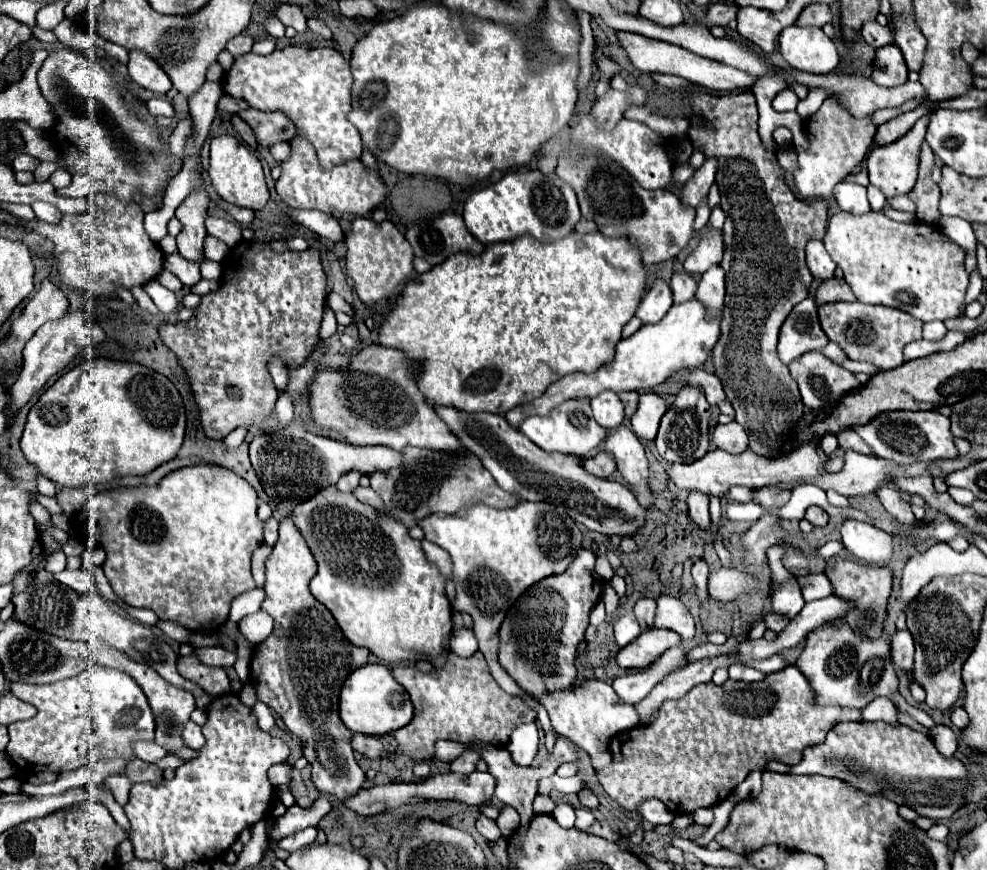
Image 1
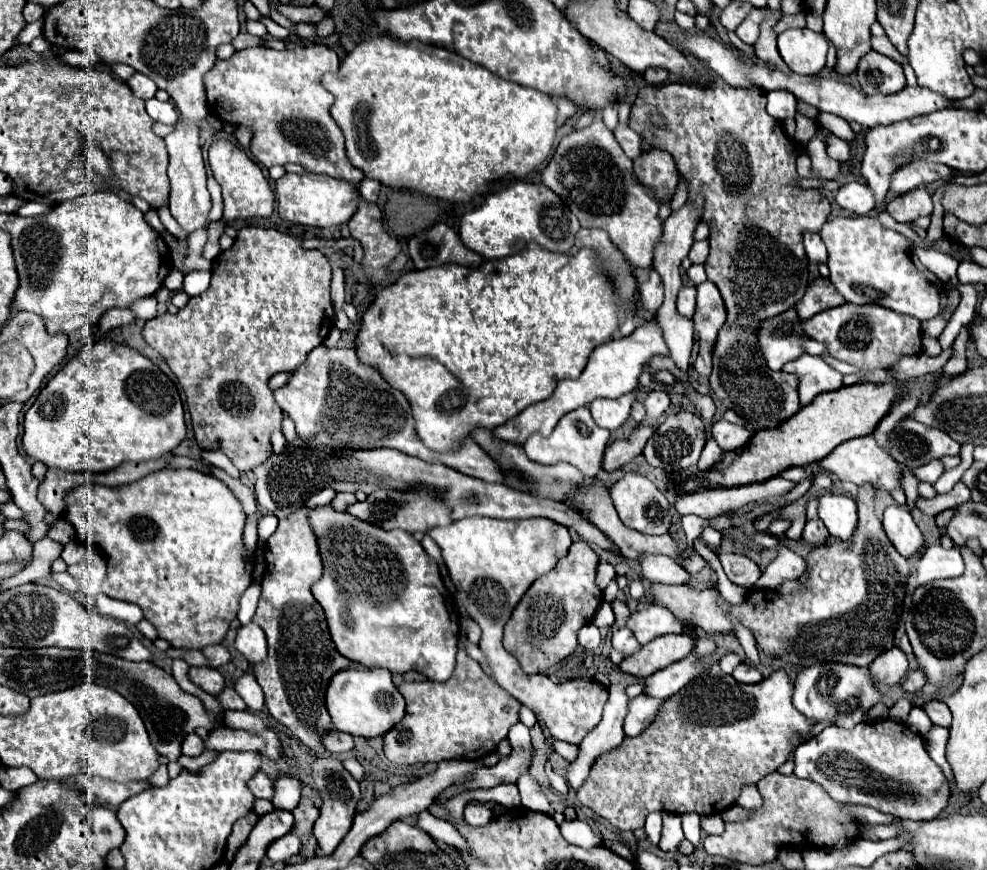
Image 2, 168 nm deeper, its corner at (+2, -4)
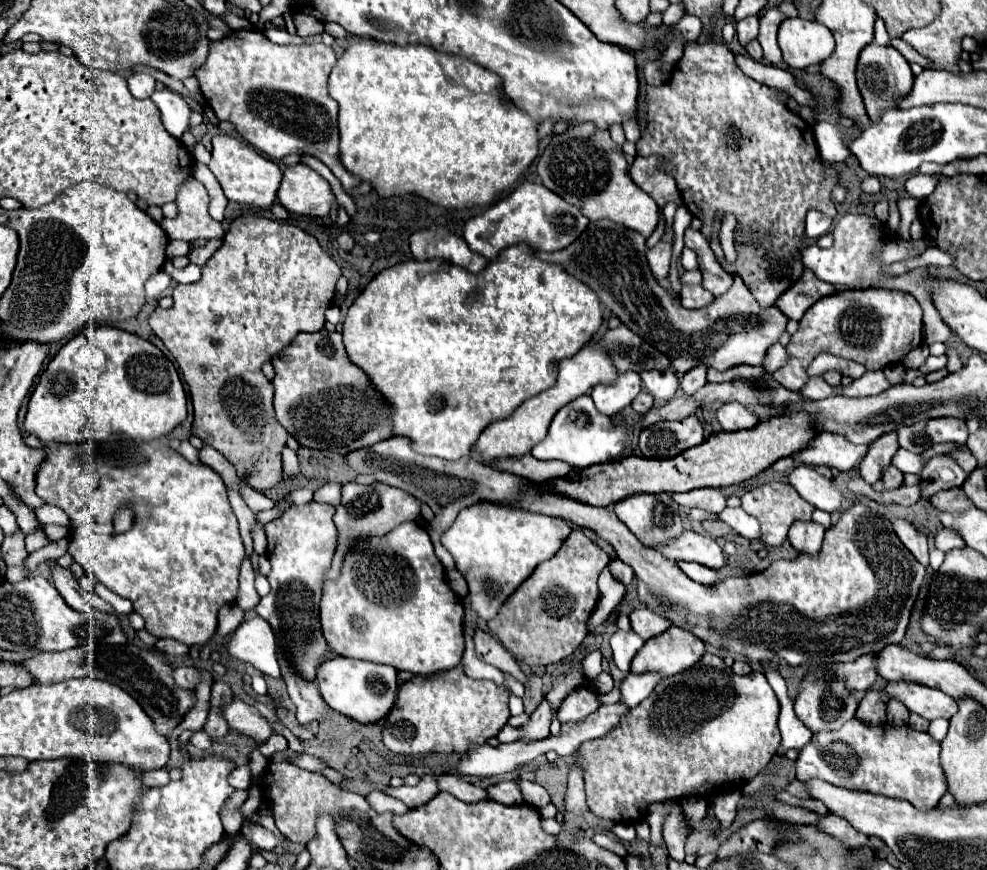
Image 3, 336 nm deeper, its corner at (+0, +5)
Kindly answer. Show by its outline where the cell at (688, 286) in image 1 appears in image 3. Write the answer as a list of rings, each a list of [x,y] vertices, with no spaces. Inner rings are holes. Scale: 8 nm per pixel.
[[[682,286],[682,290],[680,290],[680,300],[682,300],[682,306],[684,308],[688,308],[688,310],[696,310],[696,308],[704,308],[704,306],[708,306],[712,300],[714,300],[714,296],[708,292],[708,290],[704,290],[702,286]]]

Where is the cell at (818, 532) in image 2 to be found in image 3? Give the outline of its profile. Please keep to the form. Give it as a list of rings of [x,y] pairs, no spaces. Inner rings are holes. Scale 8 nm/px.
[[[794,522],[788,532],[788,540],[798,550],[800,554],[816,556],[818,550],[822,548],[822,538],[824,538],[824,528],[816,522]]]

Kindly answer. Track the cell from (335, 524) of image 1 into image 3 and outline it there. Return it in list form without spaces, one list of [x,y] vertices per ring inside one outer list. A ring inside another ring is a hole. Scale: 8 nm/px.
[[[404,522],[382,538],[366,538],[356,544],[344,558],[342,574],[336,580],[326,580],[322,590],[322,634],[334,654],[390,664],[416,676],[450,670],[460,664],[464,652],[464,606],[446,582],[444,566],[434,554],[428,532],[416,522]]]

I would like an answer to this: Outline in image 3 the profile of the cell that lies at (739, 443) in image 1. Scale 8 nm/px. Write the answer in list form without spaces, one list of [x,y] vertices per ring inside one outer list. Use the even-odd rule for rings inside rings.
[[[728,402],[722,404],[716,412],[718,422],[722,426],[722,430],[732,432],[732,430],[746,430],[746,428],[754,428],[758,424],[758,416],[752,414],[746,406],[738,404],[738,402]]]

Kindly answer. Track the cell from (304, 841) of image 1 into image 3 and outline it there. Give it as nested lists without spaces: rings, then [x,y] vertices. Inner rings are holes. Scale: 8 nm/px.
[[[244,824],[240,828],[240,834],[244,834],[244,838],[248,838],[248,842],[258,846],[260,850],[274,850],[280,844],[280,840],[270,830],[266,830],[262,826],[248,826],[248,824]]]

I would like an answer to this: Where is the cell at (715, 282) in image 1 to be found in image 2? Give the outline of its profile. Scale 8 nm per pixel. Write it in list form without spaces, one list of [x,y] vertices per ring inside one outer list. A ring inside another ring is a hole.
[[[704,281],[696,289],[698,289],[698,301],[694,313],[694,329],[698,333],[700,351],[694,367],[700,375],[708,377],[712,371],[712,351],[716,345],[716,337],[726,321],[726,309],[720,291],[712,281]]]

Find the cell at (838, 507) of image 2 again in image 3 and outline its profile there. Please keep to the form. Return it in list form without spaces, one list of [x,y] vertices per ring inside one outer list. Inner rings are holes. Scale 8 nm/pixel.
[[[796,466],[790,472],[788,482],[804,500],[808,500],[810,504],[824,512],[834,512],[842,504],[840,490],[810,466]]]

